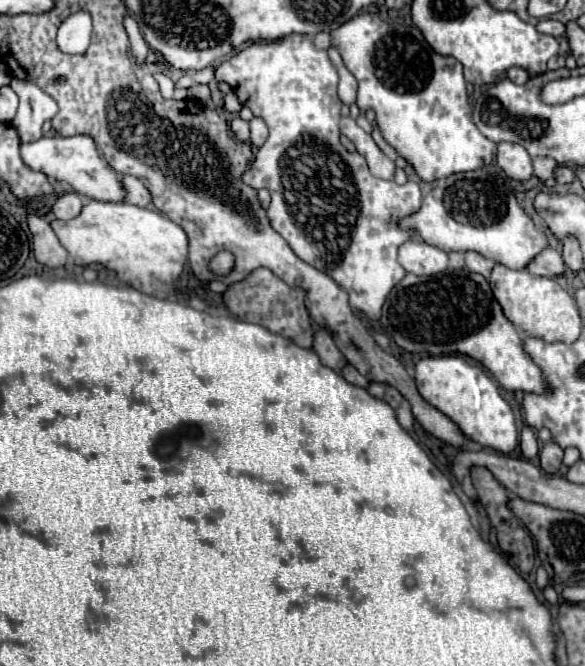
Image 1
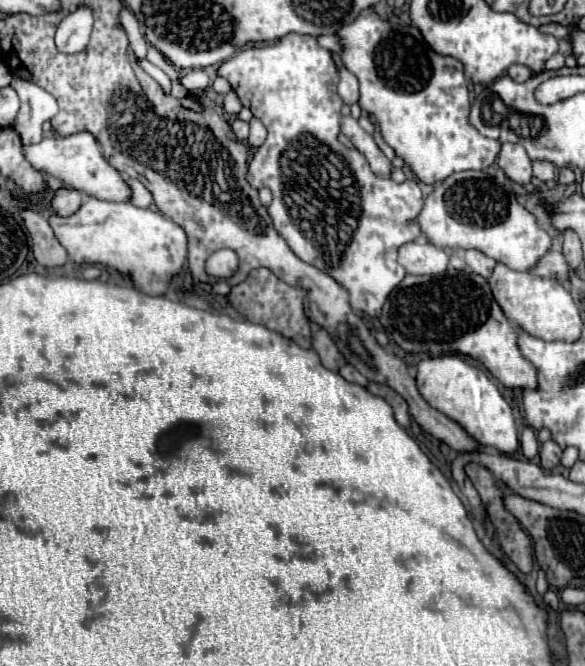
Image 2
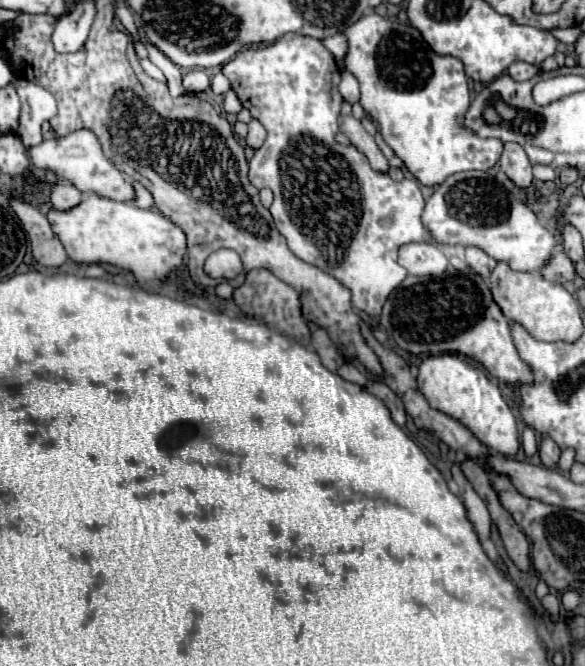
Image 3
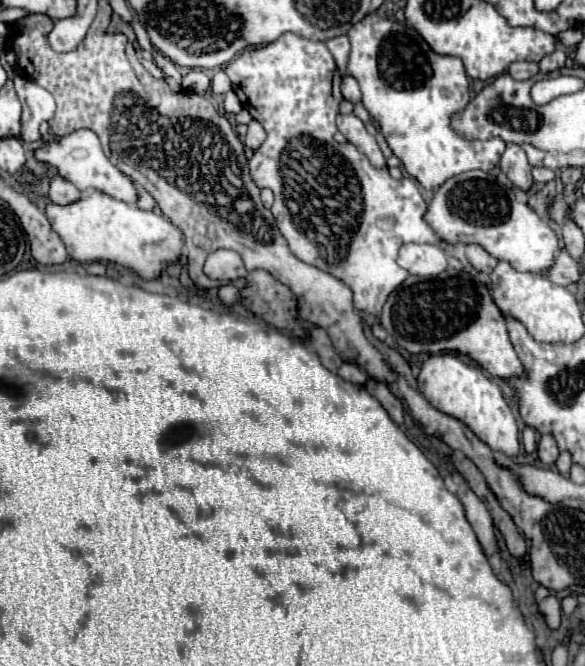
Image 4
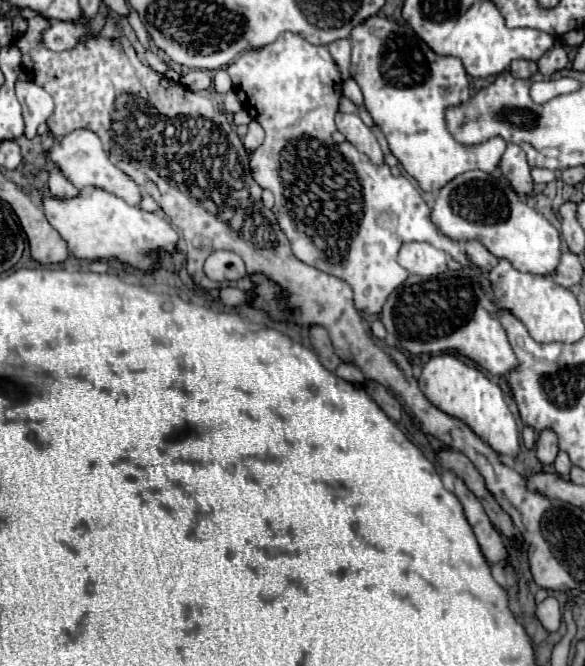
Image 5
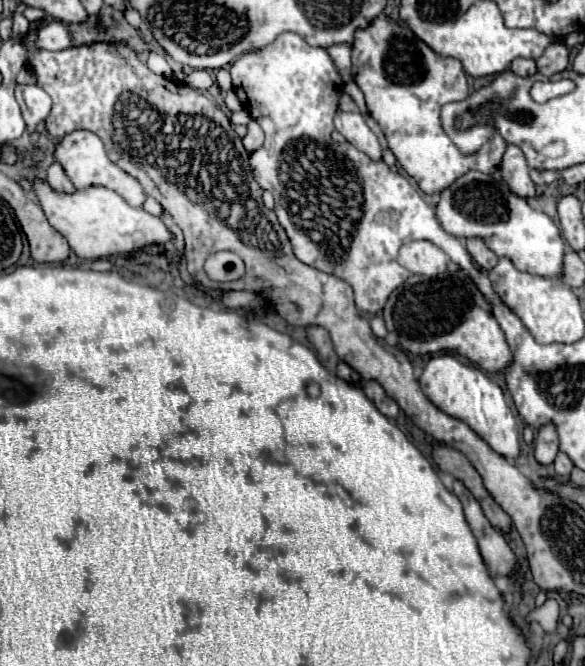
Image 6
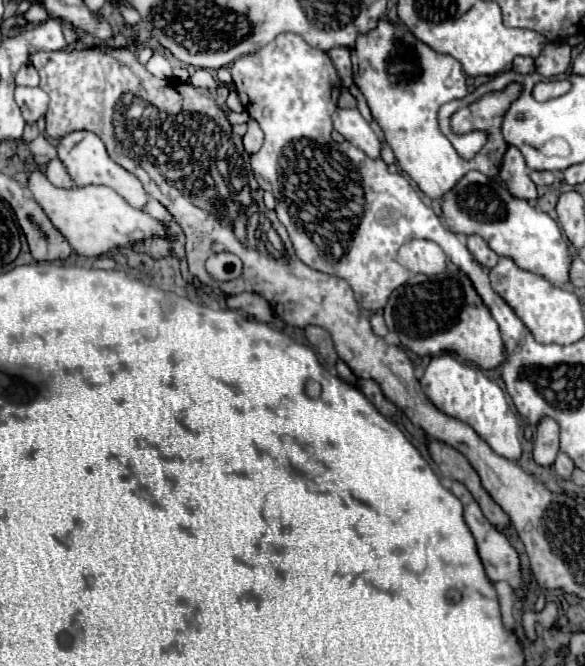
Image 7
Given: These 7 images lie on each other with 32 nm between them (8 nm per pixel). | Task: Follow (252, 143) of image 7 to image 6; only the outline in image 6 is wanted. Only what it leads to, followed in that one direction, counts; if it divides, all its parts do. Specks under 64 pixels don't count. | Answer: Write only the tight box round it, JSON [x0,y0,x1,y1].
[244,120,264,154]

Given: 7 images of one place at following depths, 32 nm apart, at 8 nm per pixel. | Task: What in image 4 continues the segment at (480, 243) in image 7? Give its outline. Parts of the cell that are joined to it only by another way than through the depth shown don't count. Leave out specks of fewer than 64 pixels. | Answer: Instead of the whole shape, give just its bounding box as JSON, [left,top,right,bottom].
[466,244,498,274]

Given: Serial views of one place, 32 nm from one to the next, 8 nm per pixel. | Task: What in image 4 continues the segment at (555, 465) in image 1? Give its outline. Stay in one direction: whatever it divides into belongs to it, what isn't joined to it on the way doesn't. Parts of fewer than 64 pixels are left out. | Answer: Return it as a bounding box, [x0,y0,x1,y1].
[538,434,558,466]

